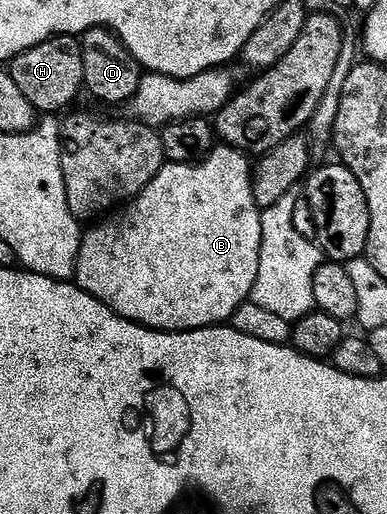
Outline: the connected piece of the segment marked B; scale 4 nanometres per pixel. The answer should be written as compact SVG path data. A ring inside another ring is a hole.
M216 145L208 158L197 163L165 162L158 177L154 177L154 181L150 181L150 185L146 185L146 189L142 189L140 195L137 195L123 210L116 213L121 213L121 215L113 214L95 225L89 226L92 227L89 231L87 228L83 232L74 280L76 286L81 287L83 291L88 291L114 313L135 323L141 323L143 327L148 327L152 331L193 331L203 327L227 324L236 310L251 300L254 281L258 277L260 250L262 249L262 221L260 220L262 208L254 201L252 168L253 164L245 152L239 151L237 147L227 145Z

